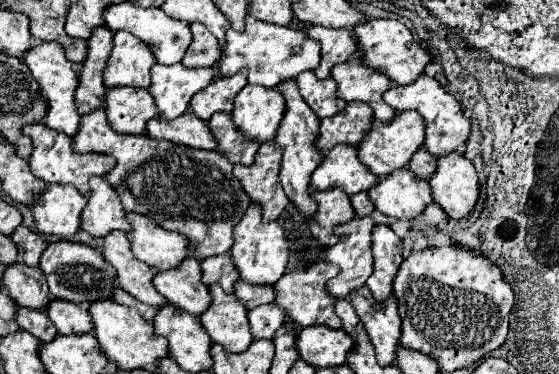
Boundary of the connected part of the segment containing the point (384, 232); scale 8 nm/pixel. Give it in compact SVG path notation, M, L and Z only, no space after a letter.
M377 224L373 228L371 250L373 250L373 274L367 278L367 286L375 300L385 300L391 294L395 272L403 262L403 242L389 226Z

